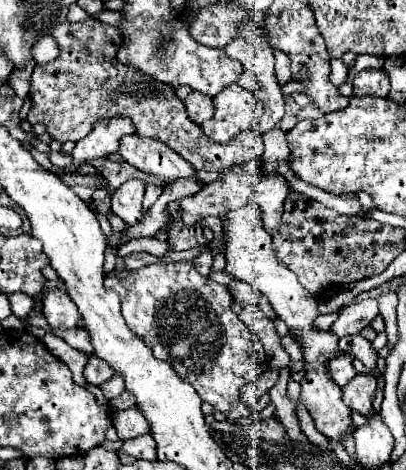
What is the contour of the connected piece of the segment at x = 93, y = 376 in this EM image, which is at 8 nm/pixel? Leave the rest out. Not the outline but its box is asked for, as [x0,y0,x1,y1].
[84,357,112,385]

